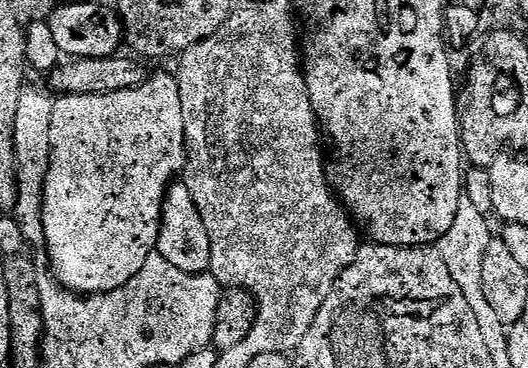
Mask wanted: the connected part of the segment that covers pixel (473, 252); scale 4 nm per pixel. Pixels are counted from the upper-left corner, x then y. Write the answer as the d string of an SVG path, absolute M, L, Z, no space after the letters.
M464 198L459 202L453 226L438 240L437 247L445 266L449 266L449 274L453 274L453 282L461 286L461 294L465 294L465 302L469 302L469 310L473 310L477 326L481 326L481 334L485 334L485 338L492 345L498 346L504 343L505 325L485 302L485 292L481 286L481 262L485 256L485 246L491 239L493 232L487 229L487 220L483 217L482 210L470 198Z

